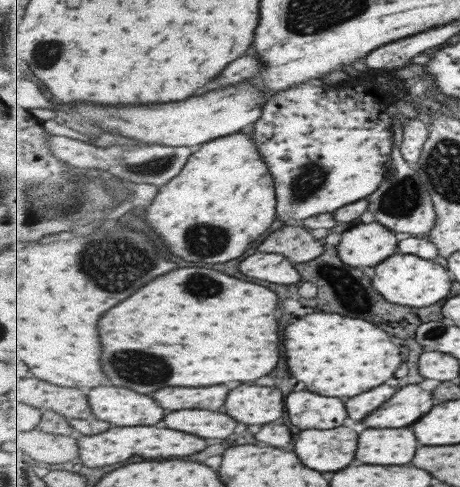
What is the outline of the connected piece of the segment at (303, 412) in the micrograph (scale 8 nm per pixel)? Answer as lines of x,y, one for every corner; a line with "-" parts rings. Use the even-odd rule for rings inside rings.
312,391
290,393
286,397
286,409
290,413
290,421
300,429
334,429
344,425
348,419
348,411
342,399
324,397

